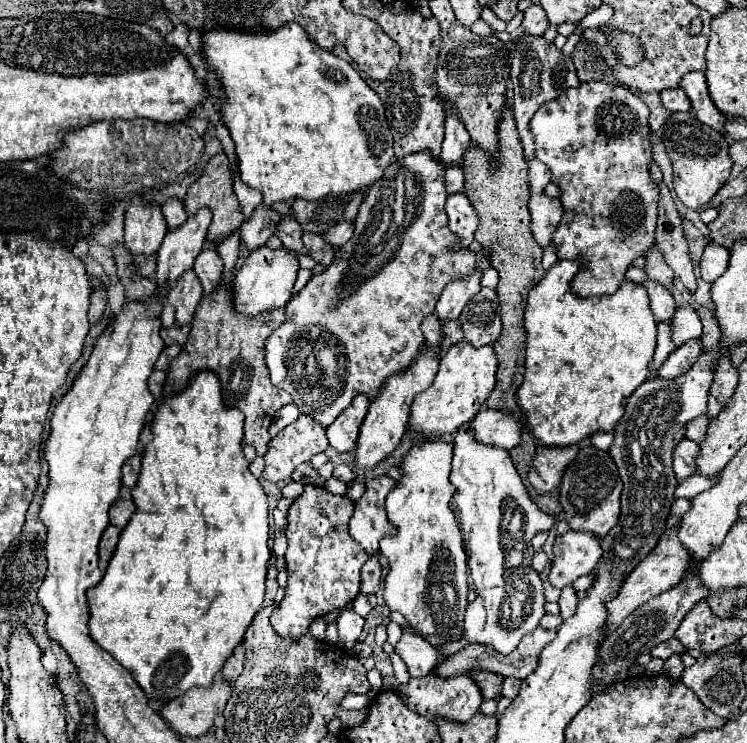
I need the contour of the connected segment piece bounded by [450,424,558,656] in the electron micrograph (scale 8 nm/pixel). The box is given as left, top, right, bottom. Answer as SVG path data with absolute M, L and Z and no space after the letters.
M470 424L462 426L456 434L450 482L458 490L454 502L460 510L458 522L478 594L476 600L468 604L462 638L470 644L494 648L494 652L506 656L526 634L538 628L540 618L546 614L542 582L532 568L534 550L530 540L536 532L550 530L558 516L542 512L530 500L508 452L476 442Z

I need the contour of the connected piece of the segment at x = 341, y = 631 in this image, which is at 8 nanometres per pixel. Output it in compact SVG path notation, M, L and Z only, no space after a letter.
M342 610L336 618L338 626L338 644L340 646L354 646L354 642L360 638L364 628L364 618L358 616L354 610Z

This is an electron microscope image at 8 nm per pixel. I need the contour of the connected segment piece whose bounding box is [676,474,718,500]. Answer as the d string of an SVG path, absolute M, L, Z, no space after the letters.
M692 474L690 478L684 478L684 480L678 480L678 486L676 486L676 498L688 498L692 500L696 494L708 490L712 484L716 484L718 478L710 480L710 478L704 478L700 474Z

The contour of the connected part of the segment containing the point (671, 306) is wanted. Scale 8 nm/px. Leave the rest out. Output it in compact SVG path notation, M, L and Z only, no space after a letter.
M646 280L644 288L648 290L650 308L652 308L656 322L670 322L670 318L674 316L674 310L676 310L676 302L674 302L672 294L654 280Z

